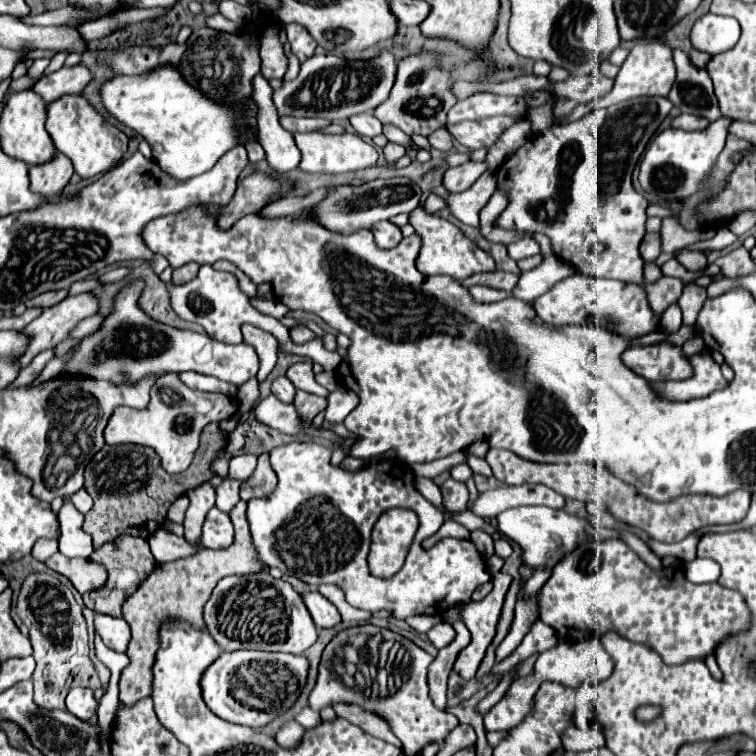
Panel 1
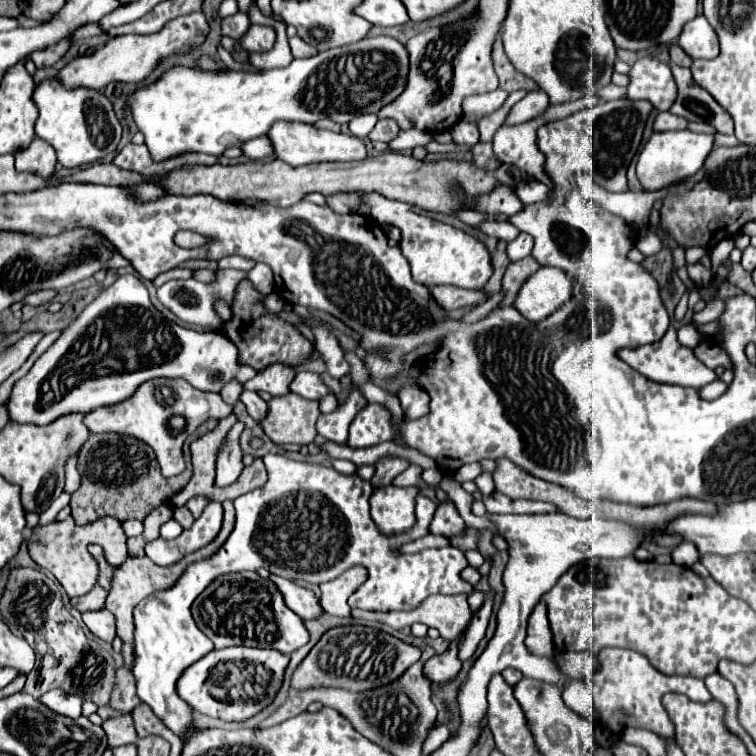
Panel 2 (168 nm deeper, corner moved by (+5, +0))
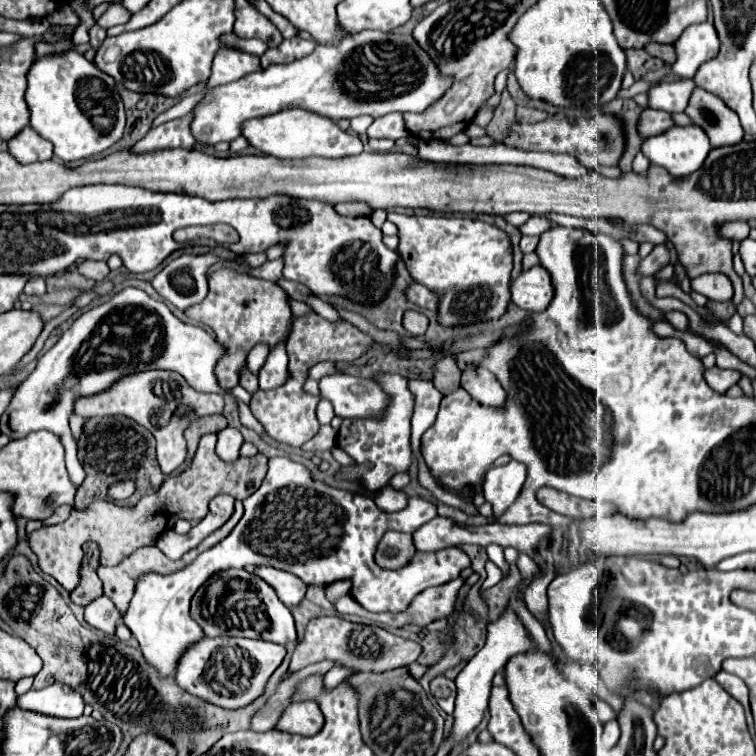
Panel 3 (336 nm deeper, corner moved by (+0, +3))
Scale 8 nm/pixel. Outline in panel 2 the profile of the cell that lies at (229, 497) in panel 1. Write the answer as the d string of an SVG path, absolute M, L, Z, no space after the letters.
M237 422L229 430L229 434L225 436L223 446L217 452L217 460L215 460L215 464L217 464L215 484L217 486L229 486L229 484L233 484L239 478L241 470L243 470L243 462L241 462L243 452L239 448L239 436L241 436L241 432L243 432L243 422Z

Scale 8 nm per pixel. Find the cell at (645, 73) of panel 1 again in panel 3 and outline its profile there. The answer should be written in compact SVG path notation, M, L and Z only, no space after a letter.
M658 81L648 89L648 107L662 111L684 111L692 95L694 81Z

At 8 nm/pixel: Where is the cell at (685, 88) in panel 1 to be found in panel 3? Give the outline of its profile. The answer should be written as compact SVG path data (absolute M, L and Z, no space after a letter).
M700 87L692 91L684 113L706 131L712 147L724 147L742 141L744 131L736 113L732 113L732 109L728 109L716 95Z

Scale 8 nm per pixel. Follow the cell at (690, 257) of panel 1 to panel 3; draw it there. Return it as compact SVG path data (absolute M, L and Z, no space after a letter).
M704 273L692 279L692 289L712 301L728 301L732 297L732 283L722 273Z

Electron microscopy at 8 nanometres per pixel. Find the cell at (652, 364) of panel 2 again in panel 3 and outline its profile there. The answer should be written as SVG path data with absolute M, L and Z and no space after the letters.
M720 367L704 369L704 375L706 375L706 383L712 389L716 389L718 393L724 393L730 385L738 383L738 379L742 377L738 371L726 371L726 369L720 369Z

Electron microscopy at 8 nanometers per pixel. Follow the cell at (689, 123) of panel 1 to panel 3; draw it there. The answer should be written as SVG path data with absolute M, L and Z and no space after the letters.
M644 109L638 129L640 129L640 135L646 139L646 137L654 137L668 131L672 125L674 125L672 113L658 111L658 109Z

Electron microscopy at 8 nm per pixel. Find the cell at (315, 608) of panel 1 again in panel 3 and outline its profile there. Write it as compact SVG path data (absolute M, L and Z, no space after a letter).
M258 567L256 575L264 577L264 581L274 587L280 601L288 607L296 607L306 595L304 581L296 579L292 573L286 573L286 571L274 569L274 567Z

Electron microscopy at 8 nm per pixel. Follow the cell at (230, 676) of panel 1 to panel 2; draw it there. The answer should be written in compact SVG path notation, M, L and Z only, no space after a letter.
M229 646L221 650L211 650L207 656L185 668L183 676L179 676L177 680L177 694L195 712L225 722L241 722L255 716L273 702L287 664L287 654L267 648Z

